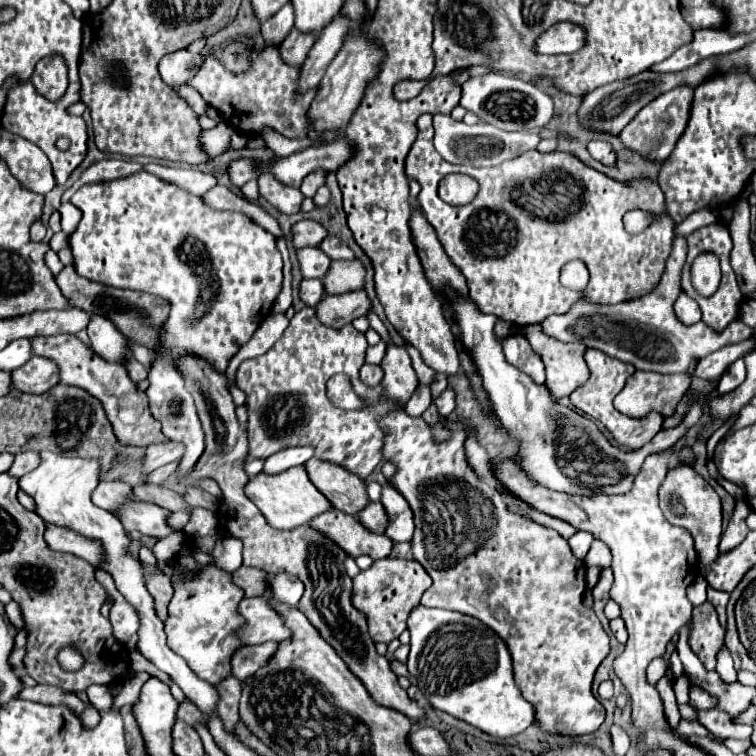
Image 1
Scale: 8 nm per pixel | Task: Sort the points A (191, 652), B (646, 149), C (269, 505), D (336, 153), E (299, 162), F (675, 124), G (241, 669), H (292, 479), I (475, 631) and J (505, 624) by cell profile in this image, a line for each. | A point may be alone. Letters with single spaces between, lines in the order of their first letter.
A
B F
C H
D E
G
I
J

